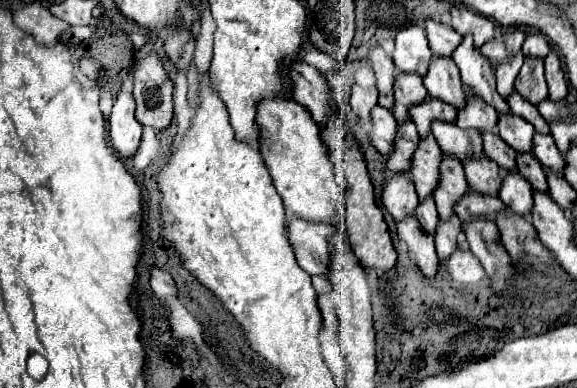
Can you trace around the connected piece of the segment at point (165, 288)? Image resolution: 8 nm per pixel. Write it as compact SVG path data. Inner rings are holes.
M151 266L151 288L159 298L177 294L173 278L167 272L161 272L157 266Z

